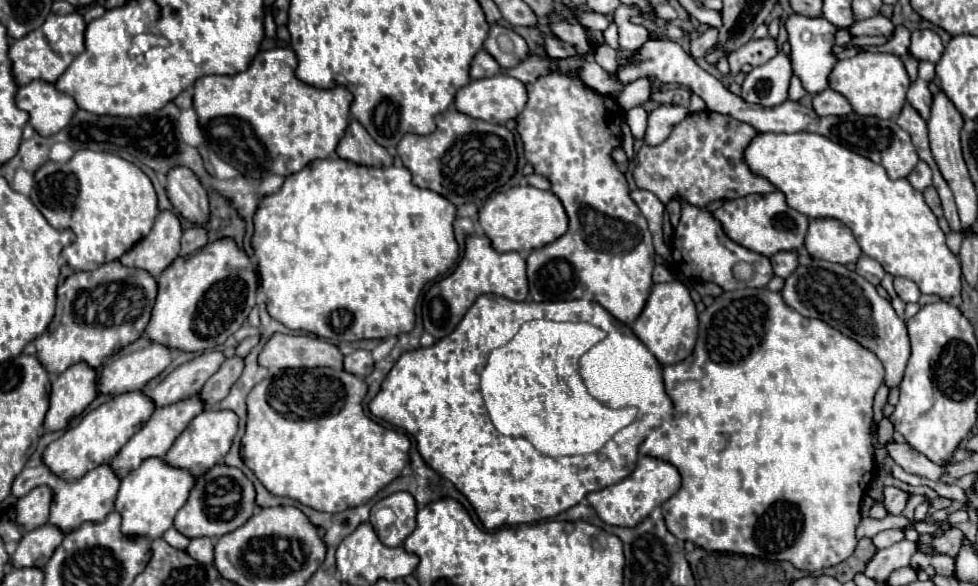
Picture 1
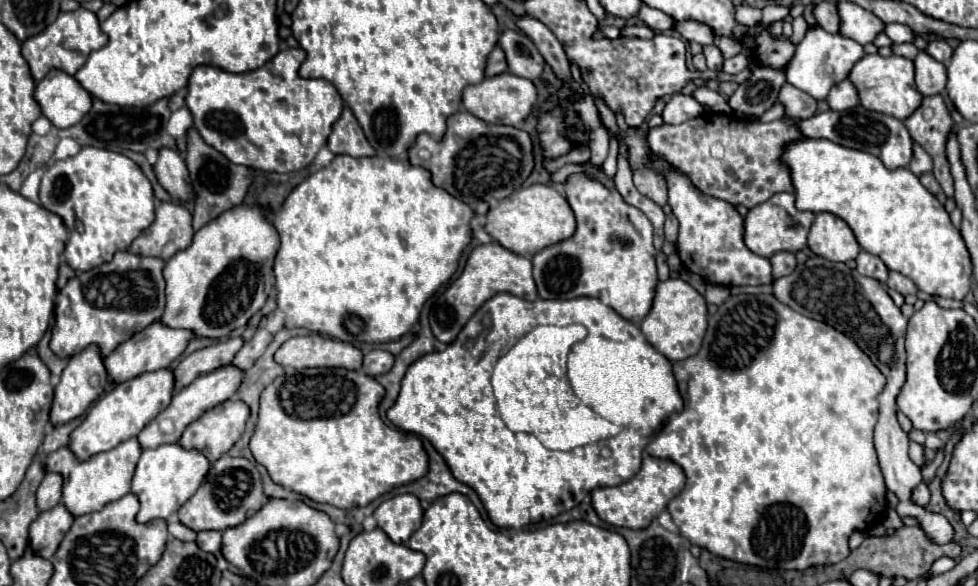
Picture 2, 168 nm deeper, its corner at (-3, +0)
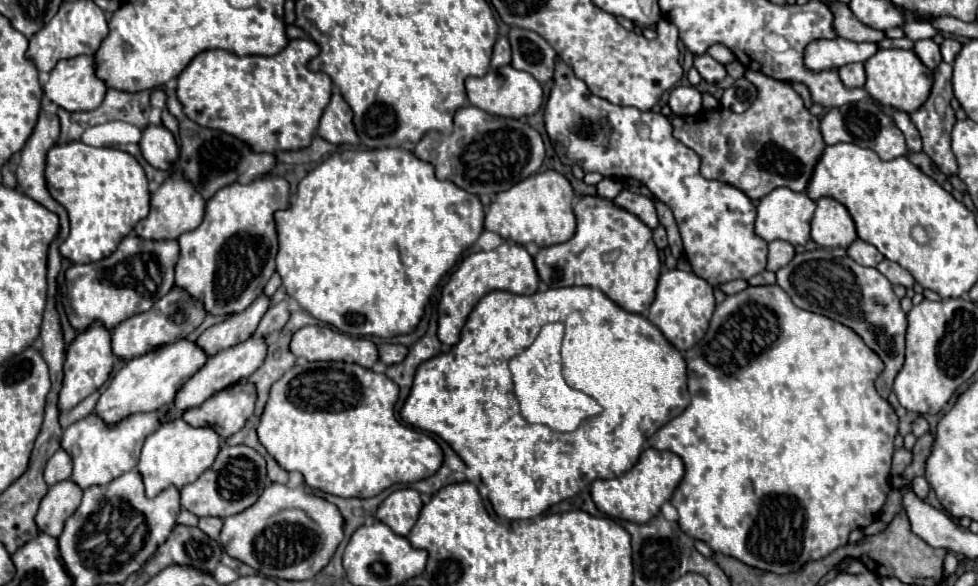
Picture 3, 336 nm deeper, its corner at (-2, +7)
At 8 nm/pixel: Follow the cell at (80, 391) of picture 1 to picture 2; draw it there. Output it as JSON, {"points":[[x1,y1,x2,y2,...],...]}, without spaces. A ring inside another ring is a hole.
{"points":[[91,344,83,352,75,354,69,360,67,368,63,370,61,380,55,388,55,398,53,398,53,406,51,406,51,424,53,426,67,424,69,420,81,416,103,394,103,380,101,378,107,378,103,358,99,356,99,348]]}

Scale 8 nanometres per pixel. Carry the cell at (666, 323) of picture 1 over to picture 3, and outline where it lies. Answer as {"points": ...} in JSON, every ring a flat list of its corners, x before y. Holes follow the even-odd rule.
{"points":[[672,269,672,271,664,271,658,279,656,299,648,309,648,319,664,333,664,337,678,351,684,353,690,347,694,347,702,339,702,335,706,333,714,305,716,305,714,289,710,283,706,283,706,279,698,277,696,273]]}

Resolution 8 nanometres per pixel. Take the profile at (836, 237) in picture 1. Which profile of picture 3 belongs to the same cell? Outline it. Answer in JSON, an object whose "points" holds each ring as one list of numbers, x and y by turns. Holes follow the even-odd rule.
{"points":[[832,197,818,199,812,217,812,241,828,249,832,247,846,249,856,239,858,239,856,227,848,209]]}

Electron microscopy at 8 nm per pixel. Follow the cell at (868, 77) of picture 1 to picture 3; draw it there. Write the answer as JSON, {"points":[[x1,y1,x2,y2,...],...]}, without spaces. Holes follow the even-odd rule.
{"points":[[880,49,866,63,866,85,864,89,884,107,894,107,906,113,918,111,922,103,926,103,930,95,930,87,934,81,934,73,914,55,914,51,904,49]]}

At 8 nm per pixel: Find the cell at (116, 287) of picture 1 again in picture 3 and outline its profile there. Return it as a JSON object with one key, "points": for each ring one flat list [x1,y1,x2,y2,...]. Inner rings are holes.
{"points":[[126,235,118,249,96,263,72,265,66,271,66,285,72,285,68,299,68,319,76,331,84,331,92,321,102,321,114,329,120,321,144,313,154,305,154,297,164,297,174,287,174,265,178,259,178,241,154,241,138,235]]}

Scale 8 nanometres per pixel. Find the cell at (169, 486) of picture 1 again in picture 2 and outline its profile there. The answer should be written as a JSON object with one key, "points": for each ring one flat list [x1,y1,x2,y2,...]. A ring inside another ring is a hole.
{"points":[[163,444,153,450,143,450,131,484,131,494,139,498,139,506,141,506,135,520,139,524,147,524,155,518,167,520,183,506,183,502,187,502,195,494,209,466,211,466,209,460,201,452,183,450,179,444]]}

